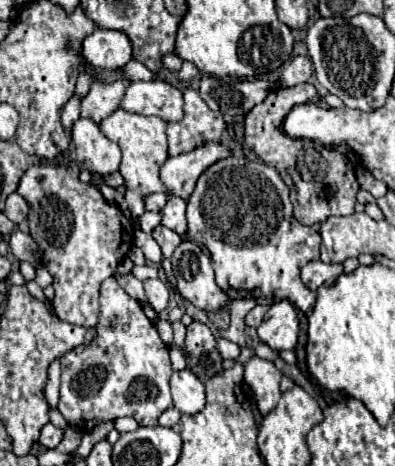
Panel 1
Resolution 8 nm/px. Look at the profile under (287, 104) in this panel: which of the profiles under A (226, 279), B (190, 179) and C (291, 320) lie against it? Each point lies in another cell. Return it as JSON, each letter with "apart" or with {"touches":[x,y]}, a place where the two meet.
{"A":{"touches":[288,193]},"B":"apart","C":"apart"}

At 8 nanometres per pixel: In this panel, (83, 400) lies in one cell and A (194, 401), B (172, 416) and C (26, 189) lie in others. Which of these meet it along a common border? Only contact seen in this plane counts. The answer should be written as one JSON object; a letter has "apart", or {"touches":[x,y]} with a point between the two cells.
{"A":{"touches":[170,389]},"B":{"touches":[161,414]},"C":{"touches":[98,297]}}

